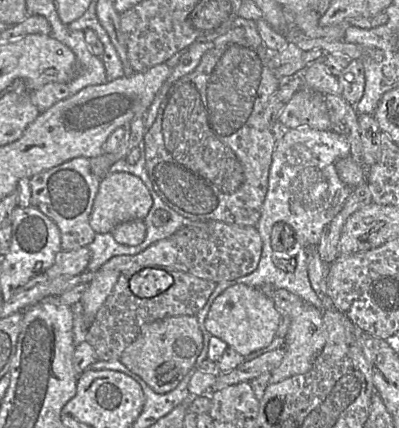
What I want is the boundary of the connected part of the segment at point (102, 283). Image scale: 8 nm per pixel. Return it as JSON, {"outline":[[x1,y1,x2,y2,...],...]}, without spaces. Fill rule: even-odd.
{"outline":[[98,270,88,284,88,288,80,300,84,308,87,330,98,310,112,292,120,274,121,272,117,270]]}

